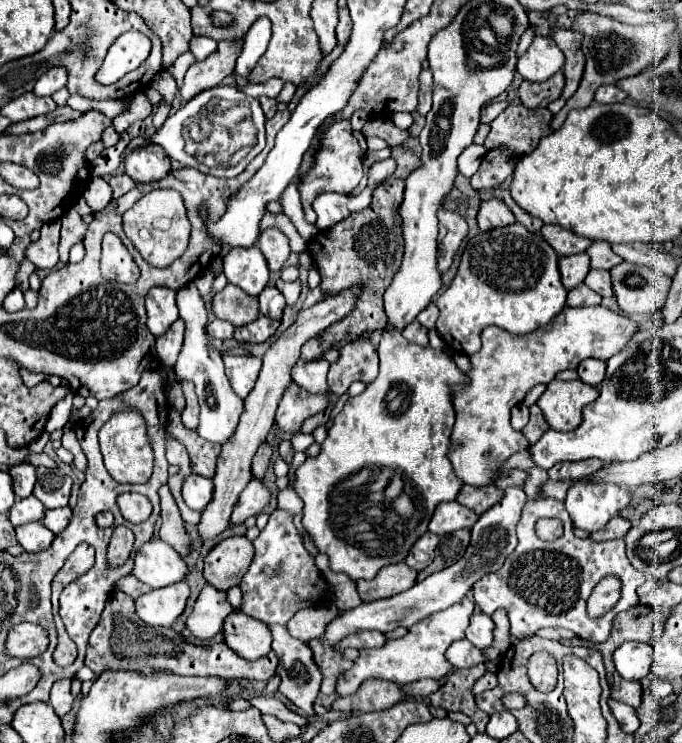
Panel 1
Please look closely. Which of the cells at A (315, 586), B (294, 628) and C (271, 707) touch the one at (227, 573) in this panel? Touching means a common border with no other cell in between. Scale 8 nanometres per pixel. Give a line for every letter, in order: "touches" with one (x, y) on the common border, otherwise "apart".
A: touches (249, 564)
B: apart
C: apart

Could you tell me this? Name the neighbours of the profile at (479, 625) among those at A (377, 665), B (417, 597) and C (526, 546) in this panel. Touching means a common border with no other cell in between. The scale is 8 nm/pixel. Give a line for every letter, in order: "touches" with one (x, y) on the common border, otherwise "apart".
A: touches (468, 623)
B: apart
C: touches (483, 612)

